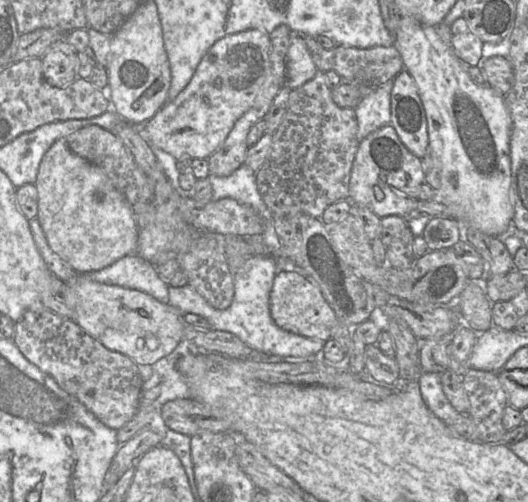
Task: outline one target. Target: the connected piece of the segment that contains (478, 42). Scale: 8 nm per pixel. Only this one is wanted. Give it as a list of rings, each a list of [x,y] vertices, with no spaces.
[[[463,16],[456,19],[450,29],[451,47],[457,57],[471,66],[480,66],[483,41],[470,31]]]

